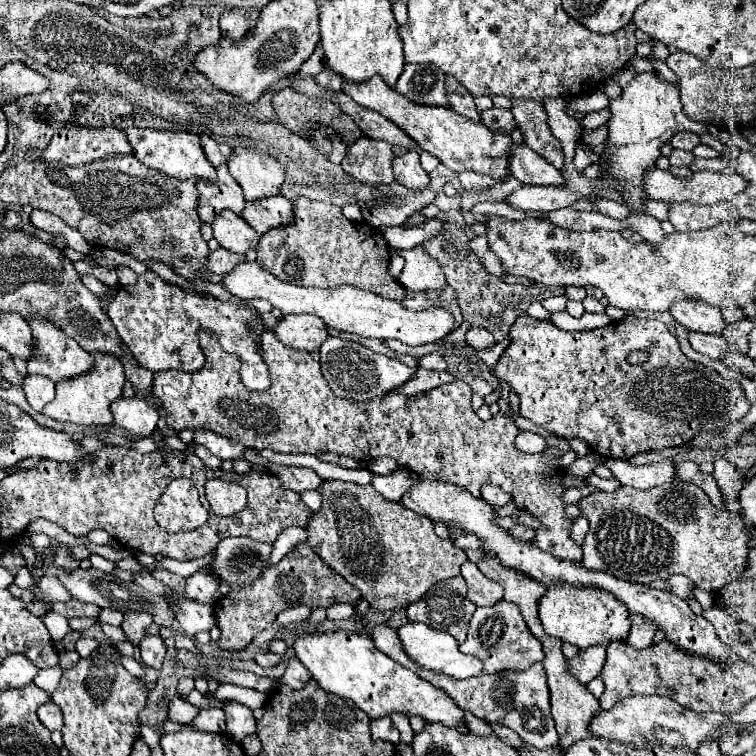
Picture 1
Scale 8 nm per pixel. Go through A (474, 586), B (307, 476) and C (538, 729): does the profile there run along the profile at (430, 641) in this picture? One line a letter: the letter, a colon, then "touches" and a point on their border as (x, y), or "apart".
A: apart
B: apart
C: touches (430, 668)

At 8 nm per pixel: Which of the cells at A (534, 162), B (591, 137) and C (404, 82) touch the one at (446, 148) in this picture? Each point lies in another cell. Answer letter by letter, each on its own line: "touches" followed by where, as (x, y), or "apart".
A: touches (508, 158)
B: apart
C: touches (418, 102)

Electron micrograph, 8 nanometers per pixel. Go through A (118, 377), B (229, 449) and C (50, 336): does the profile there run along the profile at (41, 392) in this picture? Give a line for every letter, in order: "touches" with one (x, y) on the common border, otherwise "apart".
A: touches (50, 400)
B: apart
C: touches (42, 375)

